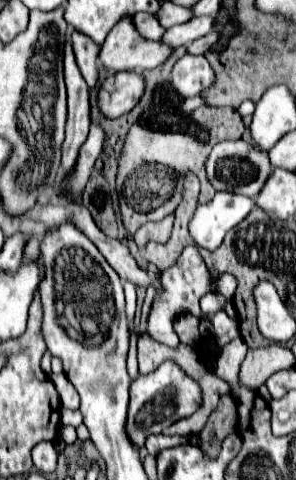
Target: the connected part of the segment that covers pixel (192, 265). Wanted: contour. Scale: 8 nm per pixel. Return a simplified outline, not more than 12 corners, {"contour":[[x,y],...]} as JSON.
{"contour":[[195,245],[161,273],[145,333],[177,347],[173,321],[216,289]]}

